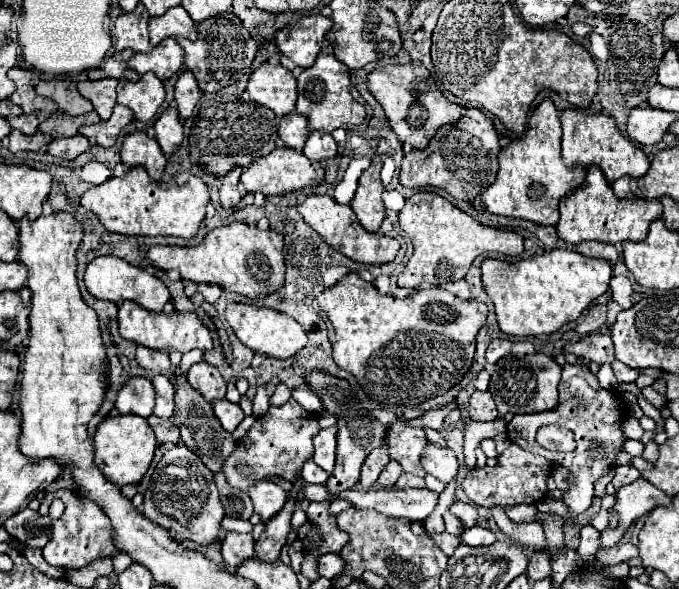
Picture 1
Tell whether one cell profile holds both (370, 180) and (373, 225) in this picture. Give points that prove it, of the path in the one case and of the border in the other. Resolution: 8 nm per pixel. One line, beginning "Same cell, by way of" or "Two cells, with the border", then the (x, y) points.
Same cell, by way of (369, 204)

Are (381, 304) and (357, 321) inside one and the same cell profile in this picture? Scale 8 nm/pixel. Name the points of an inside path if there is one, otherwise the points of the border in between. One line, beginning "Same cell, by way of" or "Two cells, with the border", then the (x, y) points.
Same cell, by way of (357, 318)

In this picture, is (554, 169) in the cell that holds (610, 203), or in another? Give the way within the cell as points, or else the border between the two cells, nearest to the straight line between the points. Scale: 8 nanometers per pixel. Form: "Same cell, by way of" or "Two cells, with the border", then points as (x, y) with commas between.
Two cells, with the border (556, 226), (560, 219), (559, 209), (562, 198), (583, 183), (586, 177), (586, 168)

